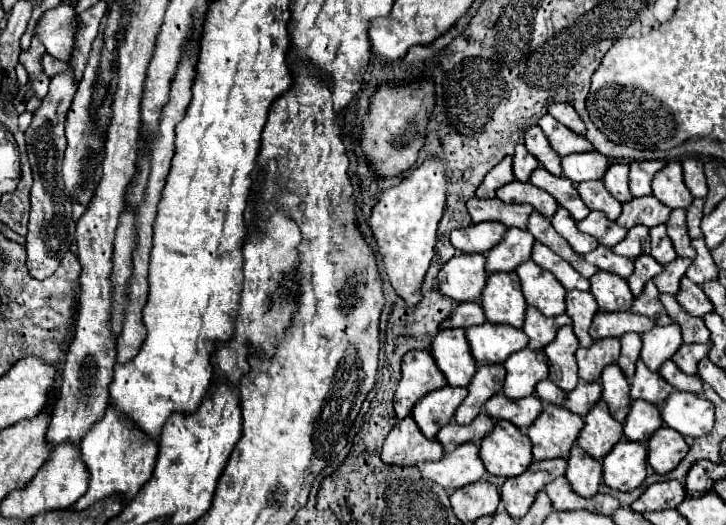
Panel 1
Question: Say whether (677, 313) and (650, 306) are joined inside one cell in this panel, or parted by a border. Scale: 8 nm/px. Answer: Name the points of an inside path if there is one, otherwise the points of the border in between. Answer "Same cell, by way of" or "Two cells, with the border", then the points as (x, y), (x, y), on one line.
Two cells, with the border (661, 294), (659, 296), (660, 301), (662, 302), (662, 305), (664, 305), (664, 309), (668, 312), (668, 315), (673, 319), (673, 322)

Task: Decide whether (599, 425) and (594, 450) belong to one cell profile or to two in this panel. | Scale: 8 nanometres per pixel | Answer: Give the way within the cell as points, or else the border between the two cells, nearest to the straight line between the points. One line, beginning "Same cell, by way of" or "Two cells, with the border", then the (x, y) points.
Same cell, by way of (601, 437)

